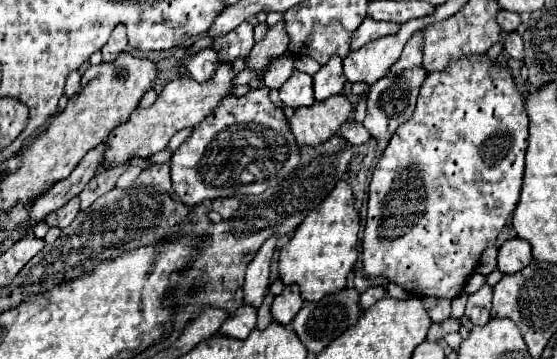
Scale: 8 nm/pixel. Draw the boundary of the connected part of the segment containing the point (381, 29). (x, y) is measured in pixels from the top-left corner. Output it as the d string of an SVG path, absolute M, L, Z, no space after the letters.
M365 18L363 24L357 28L357 32L353 34L353 42L351 42L351 50L357 50L361 46L365 46L371 40L377 40L381 36L389 36L389 34L397 34L399 24L397 22L377 22L371 18Z

